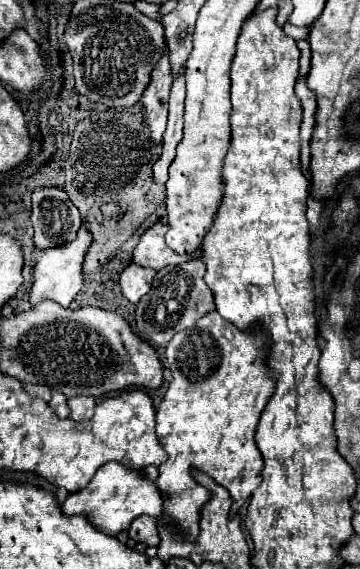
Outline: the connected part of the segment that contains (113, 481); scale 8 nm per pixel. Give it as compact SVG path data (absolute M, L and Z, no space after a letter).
M107 462L103 468L97 470L87 488L67 496L67 500L61 504L61 512L67 516L83 514L103 534L117 536L119 532L129 530L131 522L143 514L157 518L163 512L163 502L155 482L147 480L141 472L133 472L121 464Z

